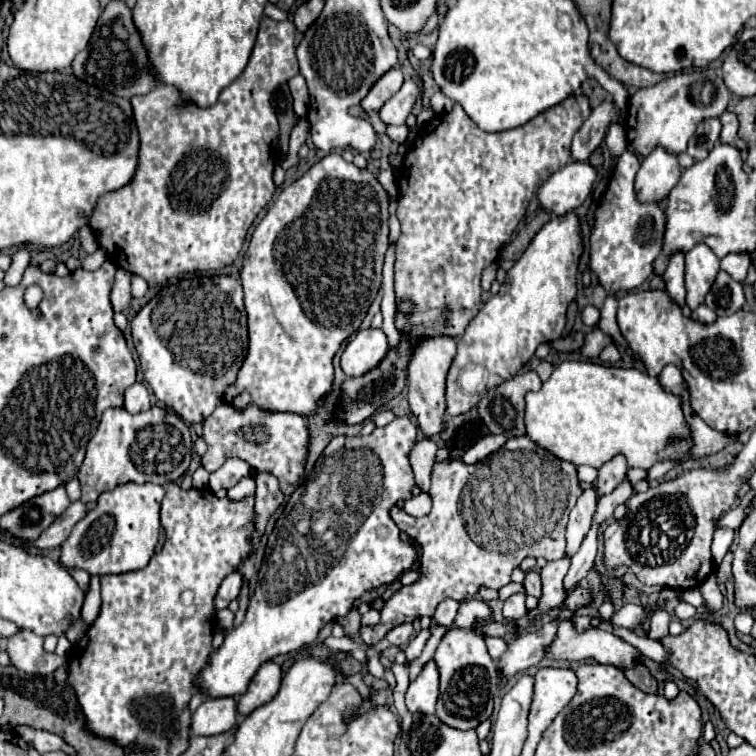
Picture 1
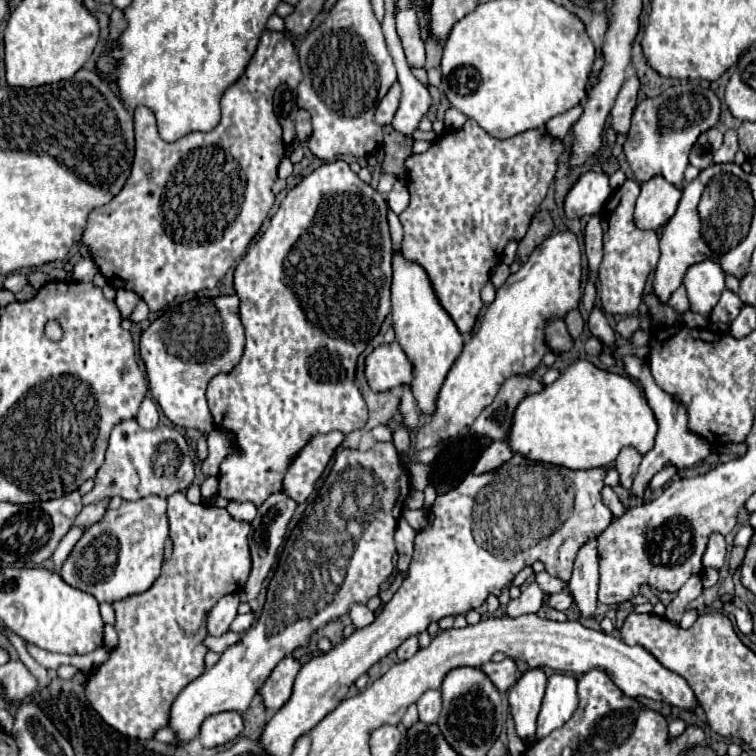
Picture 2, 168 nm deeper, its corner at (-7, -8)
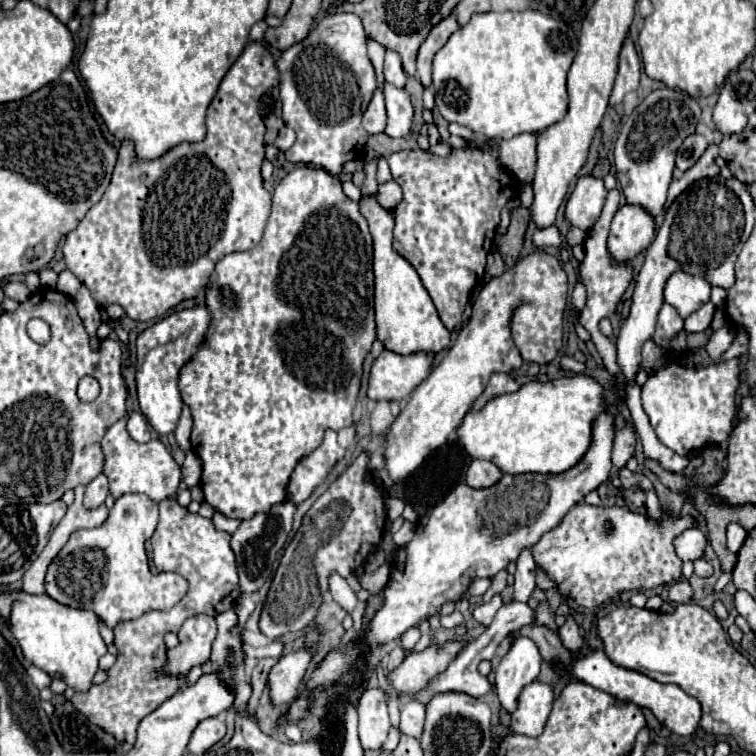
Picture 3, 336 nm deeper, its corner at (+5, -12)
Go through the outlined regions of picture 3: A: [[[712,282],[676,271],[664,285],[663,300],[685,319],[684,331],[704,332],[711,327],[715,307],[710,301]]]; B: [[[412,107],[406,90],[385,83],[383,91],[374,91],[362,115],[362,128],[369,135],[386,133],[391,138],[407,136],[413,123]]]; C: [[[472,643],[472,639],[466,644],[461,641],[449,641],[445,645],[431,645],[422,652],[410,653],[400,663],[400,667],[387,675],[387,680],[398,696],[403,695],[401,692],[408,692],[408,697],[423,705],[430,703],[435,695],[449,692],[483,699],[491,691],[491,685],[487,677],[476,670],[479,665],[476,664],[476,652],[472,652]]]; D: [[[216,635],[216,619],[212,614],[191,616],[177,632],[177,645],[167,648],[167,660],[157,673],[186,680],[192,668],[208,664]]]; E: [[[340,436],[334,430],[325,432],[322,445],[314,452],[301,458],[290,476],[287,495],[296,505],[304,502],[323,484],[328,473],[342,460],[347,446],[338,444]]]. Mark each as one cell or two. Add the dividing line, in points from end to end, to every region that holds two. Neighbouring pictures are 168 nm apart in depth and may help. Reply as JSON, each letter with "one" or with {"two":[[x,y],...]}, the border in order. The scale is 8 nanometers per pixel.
{"A":{"two":[[709,301],[696,309],[684,318]]},"B":{"two":[[383,91],[386,111],[384,132]]},"C":{"two":[[465,644],[463,649],[442,671],[430,677],[411,697]]},"D":"one","E":"one"}

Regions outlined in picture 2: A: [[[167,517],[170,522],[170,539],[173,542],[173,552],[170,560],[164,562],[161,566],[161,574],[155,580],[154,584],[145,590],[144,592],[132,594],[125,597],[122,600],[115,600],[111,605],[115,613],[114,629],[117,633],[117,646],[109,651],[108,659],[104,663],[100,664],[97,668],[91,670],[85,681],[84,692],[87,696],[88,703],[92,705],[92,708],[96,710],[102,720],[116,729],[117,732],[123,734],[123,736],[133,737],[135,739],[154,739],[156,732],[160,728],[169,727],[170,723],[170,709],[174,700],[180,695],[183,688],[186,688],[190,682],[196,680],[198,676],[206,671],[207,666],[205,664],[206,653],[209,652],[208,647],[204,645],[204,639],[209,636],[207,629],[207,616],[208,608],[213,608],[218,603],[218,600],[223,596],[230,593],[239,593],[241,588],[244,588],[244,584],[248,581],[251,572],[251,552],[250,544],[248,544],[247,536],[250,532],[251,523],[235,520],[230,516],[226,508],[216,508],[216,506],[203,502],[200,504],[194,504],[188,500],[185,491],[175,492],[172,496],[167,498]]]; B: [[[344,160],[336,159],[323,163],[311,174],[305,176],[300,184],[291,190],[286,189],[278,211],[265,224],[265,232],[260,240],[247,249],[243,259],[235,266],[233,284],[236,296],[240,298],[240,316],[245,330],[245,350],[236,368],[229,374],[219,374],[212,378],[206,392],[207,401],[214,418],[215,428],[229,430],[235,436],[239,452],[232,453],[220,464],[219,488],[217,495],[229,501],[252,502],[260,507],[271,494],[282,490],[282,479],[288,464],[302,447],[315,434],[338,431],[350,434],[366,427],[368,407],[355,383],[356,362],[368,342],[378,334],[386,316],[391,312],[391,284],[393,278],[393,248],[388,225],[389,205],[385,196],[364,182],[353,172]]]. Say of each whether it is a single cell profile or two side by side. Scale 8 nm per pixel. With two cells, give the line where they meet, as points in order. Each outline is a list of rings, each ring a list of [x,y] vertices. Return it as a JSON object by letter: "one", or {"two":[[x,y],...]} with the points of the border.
{"A":"one","B":"one"}

